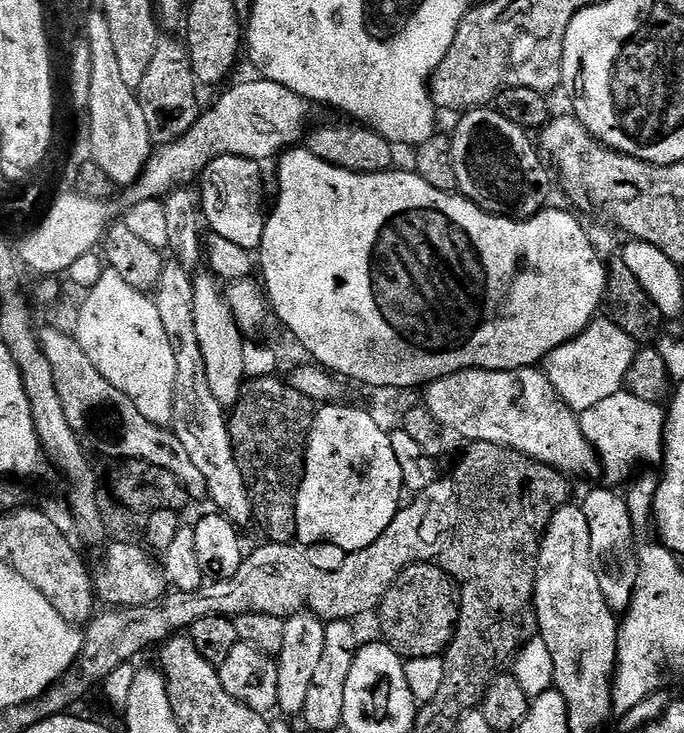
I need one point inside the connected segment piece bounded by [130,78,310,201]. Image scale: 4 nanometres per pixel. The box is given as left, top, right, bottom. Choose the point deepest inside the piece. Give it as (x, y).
(257, 119)

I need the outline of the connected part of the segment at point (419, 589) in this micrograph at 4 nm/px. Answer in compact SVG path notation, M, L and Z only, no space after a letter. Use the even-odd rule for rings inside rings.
M439 563L412 564L386 590L379 616L383 643L389 644L405 661L440 656L448 649L460 617L456 581L444 573Z

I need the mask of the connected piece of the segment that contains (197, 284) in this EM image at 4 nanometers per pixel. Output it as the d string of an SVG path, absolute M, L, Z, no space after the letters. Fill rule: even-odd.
M211 274L199 276L193 279L195 333L198 334L198 343L202 348L202 359L206 364L210 391L225 410L231 410L239 405L240 392L246 383L246 336L236 324L225 293L216 277Z

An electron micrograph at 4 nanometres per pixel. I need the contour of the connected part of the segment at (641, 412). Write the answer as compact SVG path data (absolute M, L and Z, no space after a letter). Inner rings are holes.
M621 390L613 397L595 403L590 410L579 413L579 417L582 434L596 453L599 467L604 467L609 485L623 485L637 471L635 468L639 464L659 465L663 461L666 412L661 405L642 402L642 398L634 398L634 394Z

